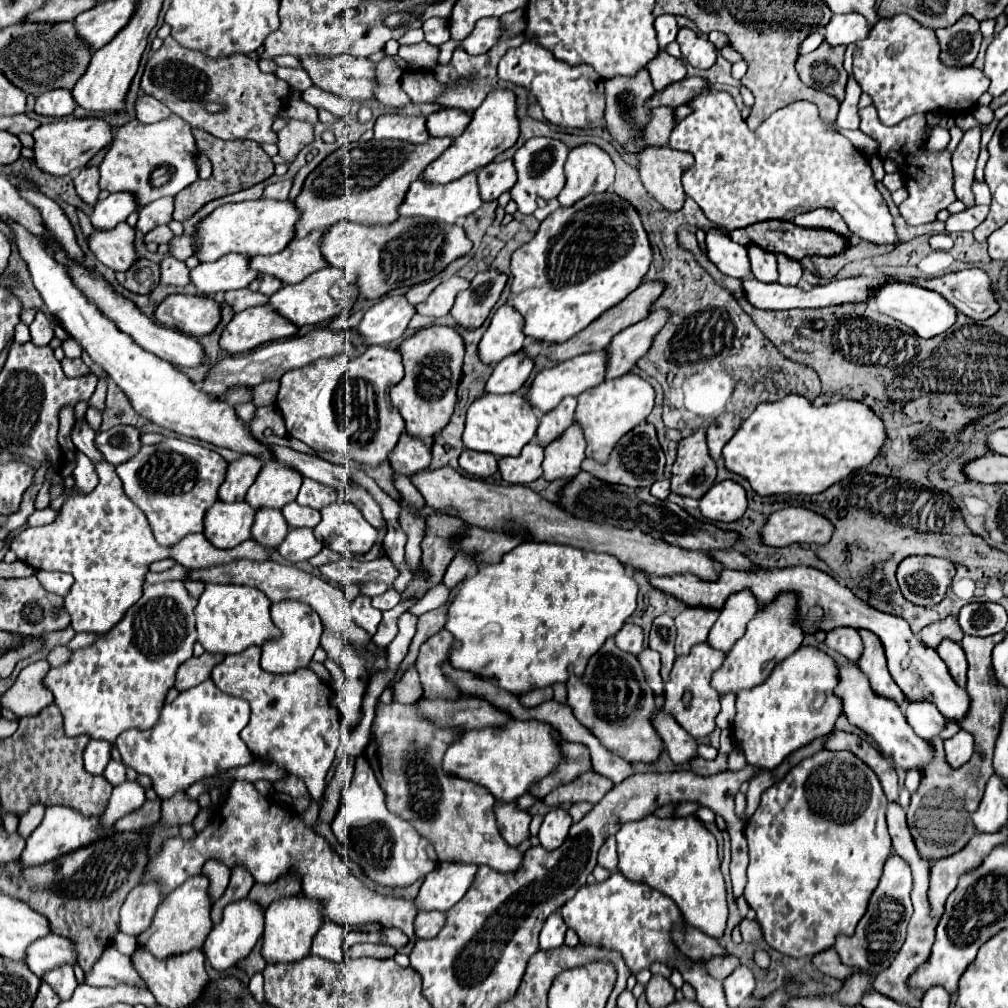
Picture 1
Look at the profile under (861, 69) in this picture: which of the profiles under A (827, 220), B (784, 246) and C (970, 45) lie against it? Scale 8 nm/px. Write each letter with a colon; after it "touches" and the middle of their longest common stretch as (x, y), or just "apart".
A: apart
B: apart
C: touches (941, 60)

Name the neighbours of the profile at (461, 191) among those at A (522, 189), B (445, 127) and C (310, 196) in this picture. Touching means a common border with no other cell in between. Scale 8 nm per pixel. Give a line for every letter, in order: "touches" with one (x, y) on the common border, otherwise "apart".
A: apart
B: apart
C: touches (405, 194)

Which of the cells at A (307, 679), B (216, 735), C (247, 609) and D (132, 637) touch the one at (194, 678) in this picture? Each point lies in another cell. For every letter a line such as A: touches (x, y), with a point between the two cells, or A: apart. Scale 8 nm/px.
A: touches (215, 665)
B: touches (195, 685)
C: touches (215, 653)
D: touches (177, 669)

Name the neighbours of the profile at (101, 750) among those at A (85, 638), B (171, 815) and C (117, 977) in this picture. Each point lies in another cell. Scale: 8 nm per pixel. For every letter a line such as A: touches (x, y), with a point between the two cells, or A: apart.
A: apart
B: apart
C: apart

